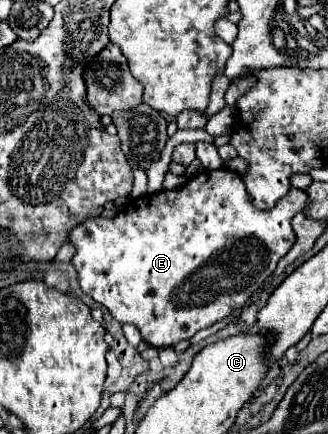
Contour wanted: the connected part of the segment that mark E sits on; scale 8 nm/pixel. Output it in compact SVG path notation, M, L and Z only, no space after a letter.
M230 169L202 171L180 189L132 199L112 219L102 215L90 217L70 229L68 243L76 249L72 265L78 273L80 289L104 305L116 321L134 323L142 339L152 347L172 347L182 339L190 339L196 331L228 317L262 287L266 277L274 273L276 263L296 243L290 223L296 213L304 211L306 201L306 193L292 187L276 207L260 211L250 203L238 173Z

